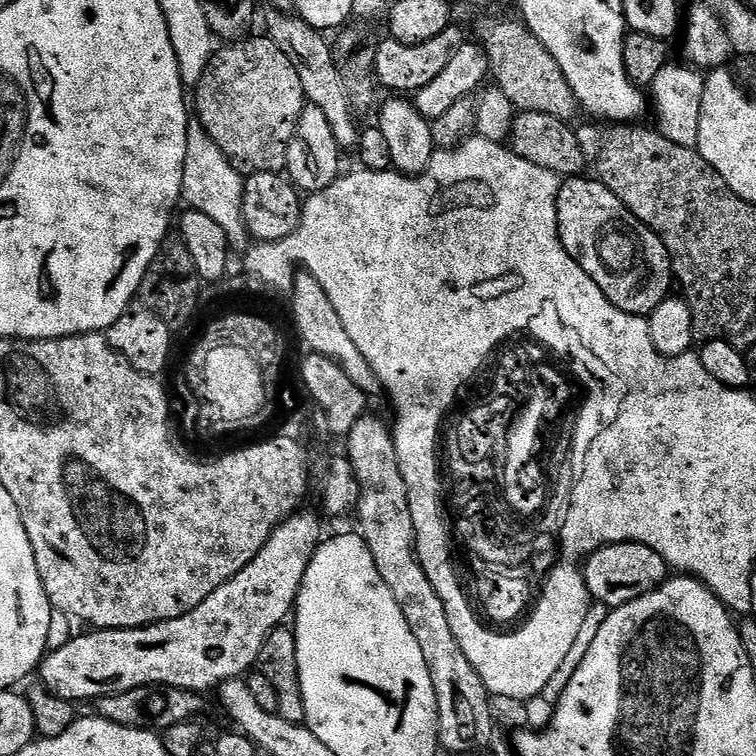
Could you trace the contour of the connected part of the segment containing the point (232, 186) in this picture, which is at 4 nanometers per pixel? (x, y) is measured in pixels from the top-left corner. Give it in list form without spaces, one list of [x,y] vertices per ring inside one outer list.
[[[188,119],[186,162],[183,168],[183,201],[193,210],[207,214],[221,226],[227,234],[229,247],[238,252],[245,251],[250,244],[248,228],[244,218],[244,178],[222,154],[221,148],[214,142],[199,119]]]

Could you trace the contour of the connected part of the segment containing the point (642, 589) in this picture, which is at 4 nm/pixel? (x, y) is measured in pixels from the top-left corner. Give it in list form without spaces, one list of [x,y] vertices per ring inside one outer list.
[[[608,544],[592,553],[587,564],[583,574],[588,595],[595,603],[605,604],[609,609],[620,608],[631,600],[642,598],[659,588],[670,576],[670,569],[662,554],[650,550],[650,546],[645,544]]]

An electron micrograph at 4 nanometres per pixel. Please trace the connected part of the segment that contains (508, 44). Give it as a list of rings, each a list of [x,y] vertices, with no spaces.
[[[512,20],[494,25],[489,30],[488,41],[483,42],[482,49],[488,56],[490,76],[495,87],[501,88],[517,109],[550,114],[559,120],[573,119],[572,111],[577,111],[578,108],[576,98],[550,50],[538,42],[536,35],[527,26],[520,22],[515,24]]]

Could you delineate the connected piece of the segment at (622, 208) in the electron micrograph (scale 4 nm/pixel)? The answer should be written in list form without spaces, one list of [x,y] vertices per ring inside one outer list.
[[[581,174],[565,179],[560,185],[560,193],[556,199],[556,221],[558,234],[566,254],[586,270],[598,282],[598,290],[606,294],[606,298],[618,310],[631,316],[652,315],[664,300],[669,299],[671,288],[674,288],[672,263],[668,257],[666,246],[660,240],[660,235],[650,230],[615,196],[614,193],[599,178],[587,180],[587,175]]]

